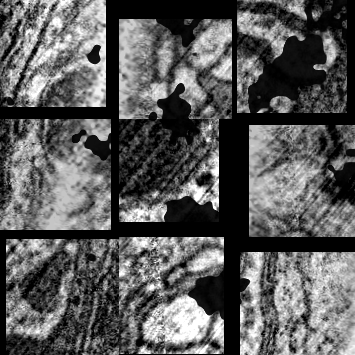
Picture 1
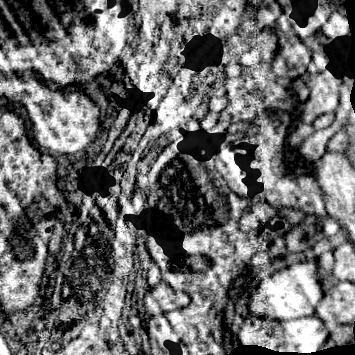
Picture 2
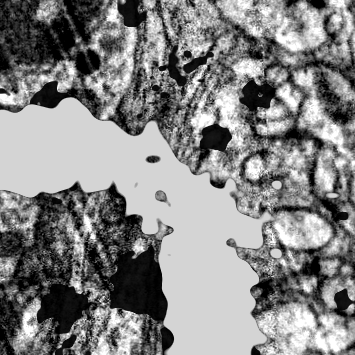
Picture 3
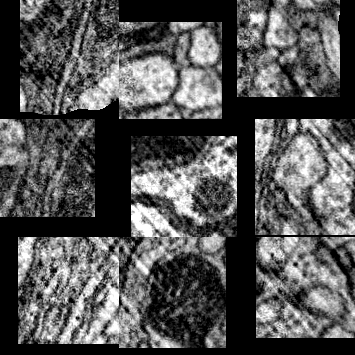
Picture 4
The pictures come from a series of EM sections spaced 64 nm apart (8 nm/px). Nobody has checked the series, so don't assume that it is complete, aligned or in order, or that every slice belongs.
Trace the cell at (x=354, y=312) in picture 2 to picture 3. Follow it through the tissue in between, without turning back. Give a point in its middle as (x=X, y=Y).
(x=337, y=332)

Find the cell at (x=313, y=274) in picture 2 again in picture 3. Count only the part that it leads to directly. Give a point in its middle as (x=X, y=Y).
(x=280, y=334)

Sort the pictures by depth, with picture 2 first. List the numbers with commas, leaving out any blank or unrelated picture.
2, 1, 4, 3

